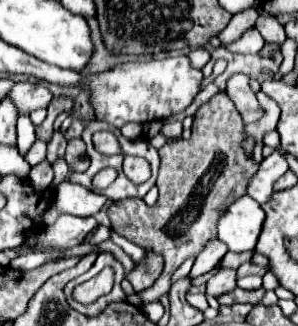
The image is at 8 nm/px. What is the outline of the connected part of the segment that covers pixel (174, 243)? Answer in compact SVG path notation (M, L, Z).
M260 90L256 97L266 115L256 123L246 124L226 93L214 95L198 109L192 137L160 149L162 163L156 181L160 197L156 205L150 207L144 203L144 199L124 199L106 209L112 231L164 257L166 265L164 273L154 285L156 293L168 293L170 277L176 267L180 267L188 257L198 257L198 253L212 239L216 239L216 223L222 217L222 211L226 211L234 199L246 195L252 177L260 169L260 163L256 163L252 155L246 155L242 143L249 136L254 138L255 144L263 144L264 135L276 129L280 111L278 103L274 103L274 99L263 91Z

